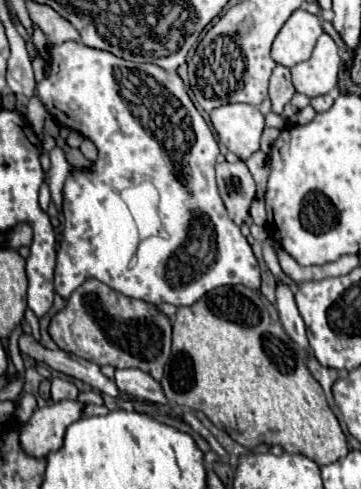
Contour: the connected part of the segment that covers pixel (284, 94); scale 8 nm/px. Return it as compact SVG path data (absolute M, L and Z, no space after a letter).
M277 66L271 74L269 84L269 100L273 104L273 112L283 114L283 106L295 96L295 86L291 82L291 72L285 66Z

